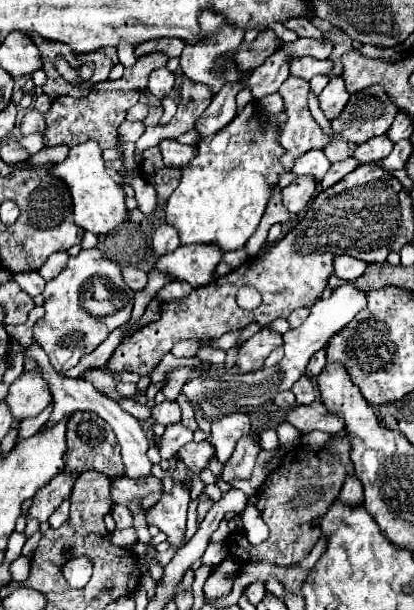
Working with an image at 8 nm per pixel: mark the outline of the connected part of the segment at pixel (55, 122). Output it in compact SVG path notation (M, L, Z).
M115 90L115 92L91 92L85 98L71 98L71 96L59 96L51 110L45 114L47 118L47 130L45 130L45 144L57 146L77 146L85 140L97 140L99 146L115 148L117 146L117 128L125 120L127 110L139 102L137 90Z

